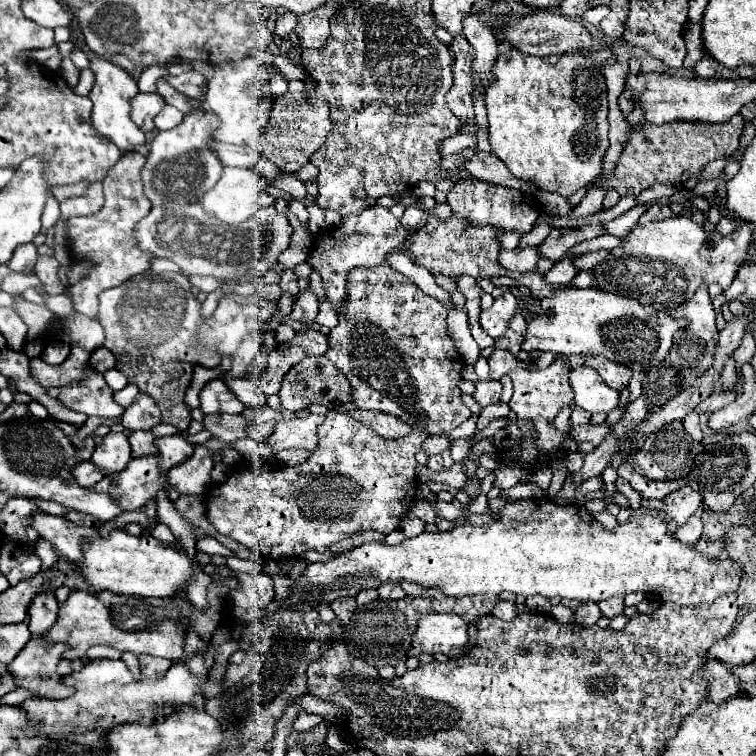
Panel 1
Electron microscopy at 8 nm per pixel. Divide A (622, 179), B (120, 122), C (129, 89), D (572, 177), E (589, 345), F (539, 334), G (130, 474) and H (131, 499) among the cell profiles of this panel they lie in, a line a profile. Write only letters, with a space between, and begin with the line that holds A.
A
B C
D
E F
G H

